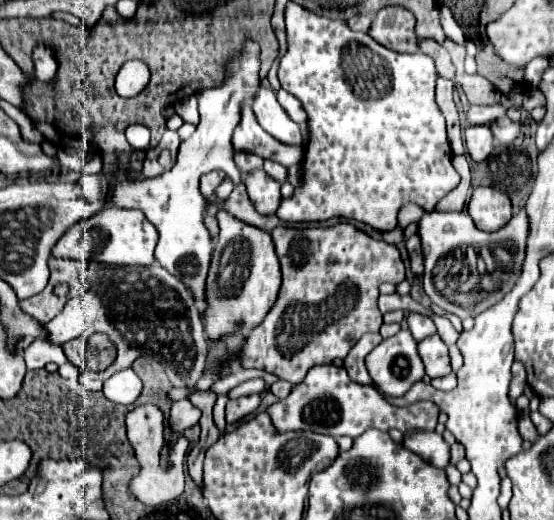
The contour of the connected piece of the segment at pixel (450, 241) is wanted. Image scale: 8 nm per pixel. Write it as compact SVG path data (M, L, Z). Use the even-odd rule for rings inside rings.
M520 209L518 213L512 215L510 223L494 233L480 231L472 223L468 213L442 213L442 211L432 211L426 213L418 221L418 235L422 237L422 251L424 251L424 287L426 295L430 297L432 303L436 303L440 309L466 319L466 317L476 317L484 309L496 305L516 283L520 277L520 267L524 263L524 251L526 251L526 239L528 239L528 215L526 209ZM480 249L480 251L476 251ZM494 249L506 249L506 259L500 259L494 255ZM462 251L462 257L466 253L478 253L478 257L486 265L476 267L466 267L466 279L460 279L460 273L456 273L456 253ZM484 253L488 253L490 259L484 259ZM490 275L490 279L488 279Z

